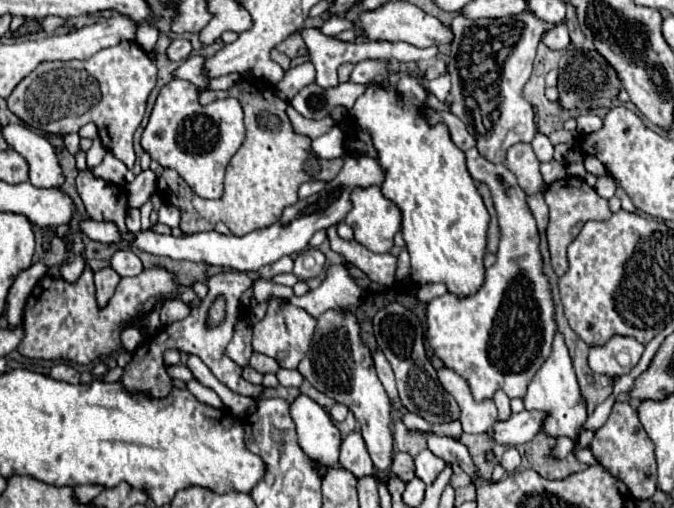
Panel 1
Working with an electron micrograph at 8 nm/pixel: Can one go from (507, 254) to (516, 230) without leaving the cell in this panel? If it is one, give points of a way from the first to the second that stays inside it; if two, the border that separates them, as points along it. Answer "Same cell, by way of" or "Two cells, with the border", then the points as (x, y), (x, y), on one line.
Same cell, by way of (521, 244)

